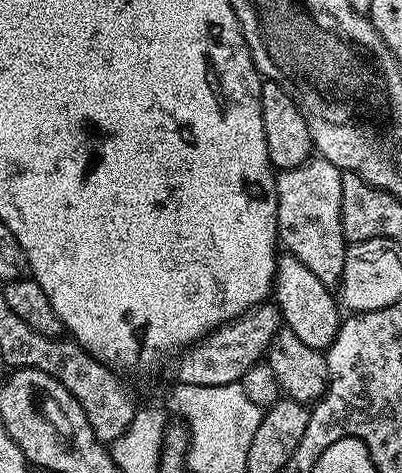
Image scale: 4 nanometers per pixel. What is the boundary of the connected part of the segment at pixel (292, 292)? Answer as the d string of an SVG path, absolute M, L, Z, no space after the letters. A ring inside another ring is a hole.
M283 254L278 257L273 300L283 316L286 331L297 334L297 338L305 342L305 346L326 350L333 338L337 338L337 330L341 323L340 305L332 289L323 284L321 278L317 278L317 274L313 274L313 270L309 270L309 266L305 266L305 262L301 262L296 256Z

